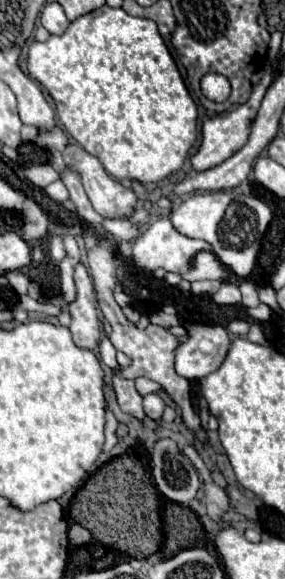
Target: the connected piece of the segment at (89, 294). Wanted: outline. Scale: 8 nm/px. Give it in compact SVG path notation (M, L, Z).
M77 265L75 269L75 283L77 283L77 299L69 305L71 313L71 333L73 341L79 347L95 349L101 337L97 309L95 309L95 297L93 297L93 281L87 275L85 265Z

